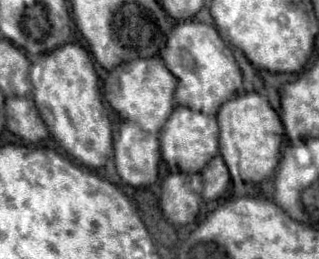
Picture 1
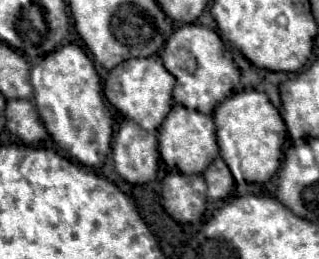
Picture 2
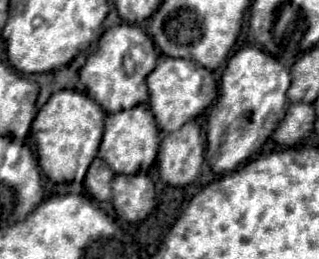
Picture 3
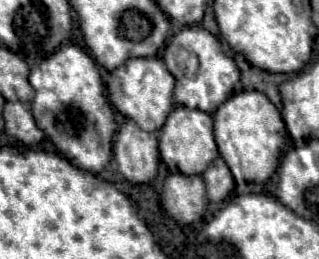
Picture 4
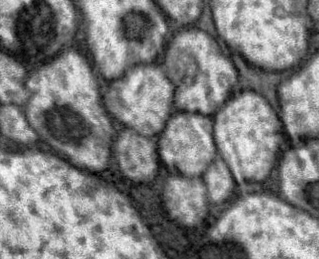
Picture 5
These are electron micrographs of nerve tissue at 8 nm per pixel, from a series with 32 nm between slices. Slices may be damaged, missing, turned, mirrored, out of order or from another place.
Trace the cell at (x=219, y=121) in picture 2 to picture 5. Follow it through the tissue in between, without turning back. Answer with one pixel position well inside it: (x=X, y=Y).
(x=248, y=132)

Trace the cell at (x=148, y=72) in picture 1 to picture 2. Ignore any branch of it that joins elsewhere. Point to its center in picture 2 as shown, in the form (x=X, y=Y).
(x=141, y=90)

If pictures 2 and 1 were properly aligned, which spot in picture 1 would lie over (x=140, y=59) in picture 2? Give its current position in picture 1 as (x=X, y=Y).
(x=141, y=60)

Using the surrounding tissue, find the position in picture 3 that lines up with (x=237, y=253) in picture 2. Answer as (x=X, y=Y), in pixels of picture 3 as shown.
(x=83, y=253)

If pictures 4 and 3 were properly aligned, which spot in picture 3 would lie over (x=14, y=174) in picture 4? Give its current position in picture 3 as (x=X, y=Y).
(x=303, y=176)

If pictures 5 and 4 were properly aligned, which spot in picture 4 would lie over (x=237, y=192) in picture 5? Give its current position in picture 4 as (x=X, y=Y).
(x=236, y=192)

